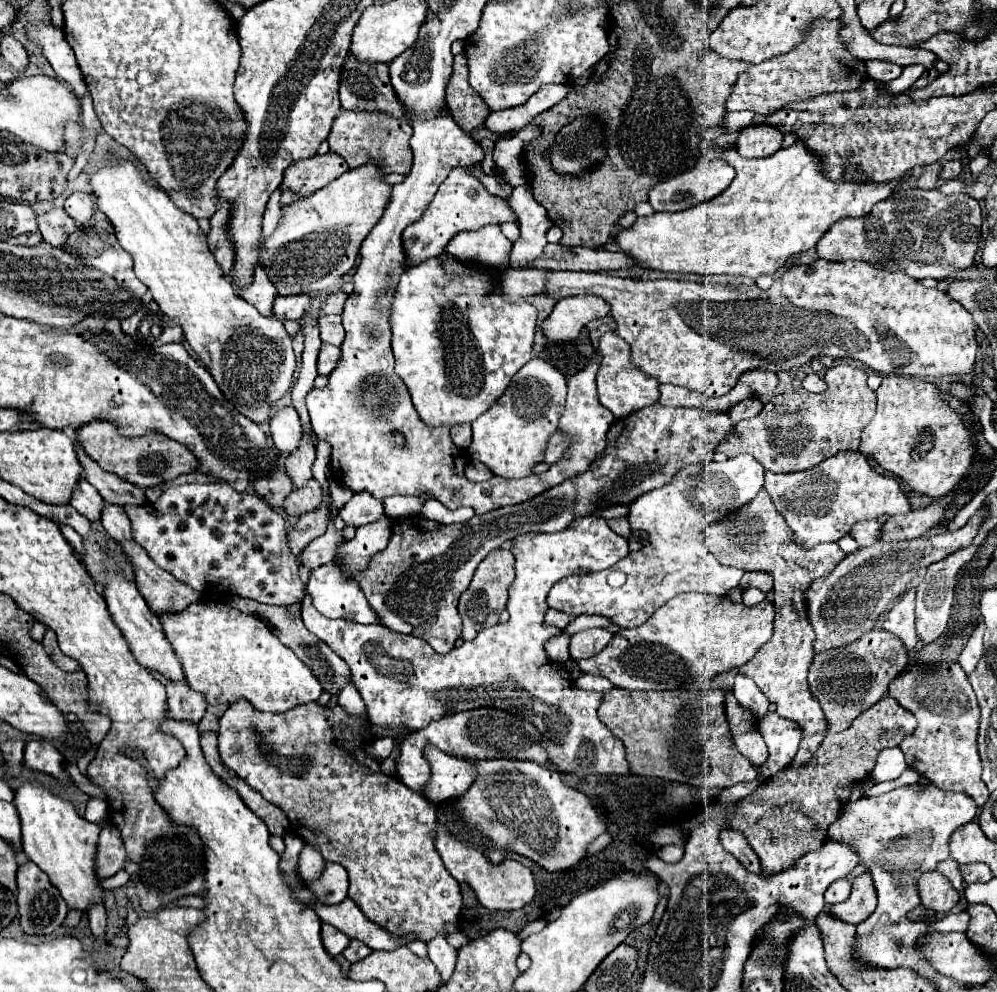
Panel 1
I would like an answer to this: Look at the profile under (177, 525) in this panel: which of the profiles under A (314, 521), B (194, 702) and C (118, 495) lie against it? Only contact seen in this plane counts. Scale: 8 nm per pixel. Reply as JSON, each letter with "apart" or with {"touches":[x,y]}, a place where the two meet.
{"A":{"touches":[288,546]},"B":"apart","C":{"touches":[135,504]}}

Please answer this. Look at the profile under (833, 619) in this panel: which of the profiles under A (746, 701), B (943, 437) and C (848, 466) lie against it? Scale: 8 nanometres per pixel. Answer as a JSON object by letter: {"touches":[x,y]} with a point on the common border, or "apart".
{"A":"apart","B":{"touches":[942,496]},"C":{"touches":[901,513]}}

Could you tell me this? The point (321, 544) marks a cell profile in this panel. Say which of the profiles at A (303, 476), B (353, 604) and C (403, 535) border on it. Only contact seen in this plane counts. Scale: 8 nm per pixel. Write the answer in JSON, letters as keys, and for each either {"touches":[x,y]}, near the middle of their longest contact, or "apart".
{"A":"apart","B":{"touches":[331,559]},"C":"apart"}

